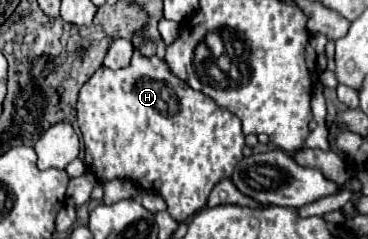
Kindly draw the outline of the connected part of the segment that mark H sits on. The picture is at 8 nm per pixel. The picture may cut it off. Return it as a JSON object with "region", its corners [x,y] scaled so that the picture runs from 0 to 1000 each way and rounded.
{"region":[[[378,205],[361,213],[356,264],[340,289],[307,297],[296,280],[269,280],[242,339],[231,339],[209,414],[209,515],[231,582],[236,707],[280,757],[323,741],[361,757],[389,799],[427,799],[454,849],[454,891],[481,933],[514,925],[546,883],[573,791],[601,749],[628,741],[633,699],[660,665],[666,565],[649,490],[476,322],[443,247],[427,230],[389,238]]]}

